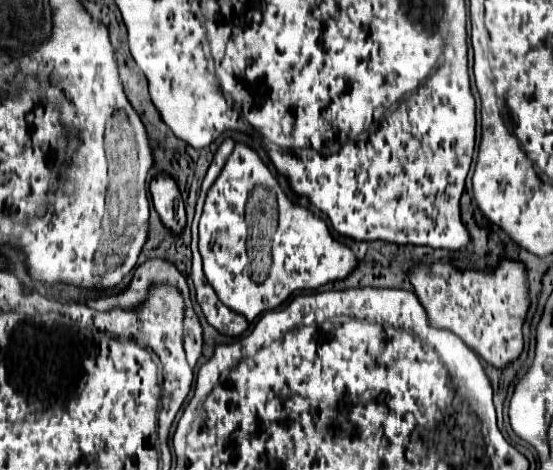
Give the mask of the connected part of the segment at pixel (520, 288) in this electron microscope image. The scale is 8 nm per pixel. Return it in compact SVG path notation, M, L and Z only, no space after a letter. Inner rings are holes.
M503 260L493 272L459 272L455 266L439 262L433 266L415 268L409 278L423 308L427 310L431 326L451 330L495 368L507 366L521 354L521 328L529 308L527 274L521 262Z

